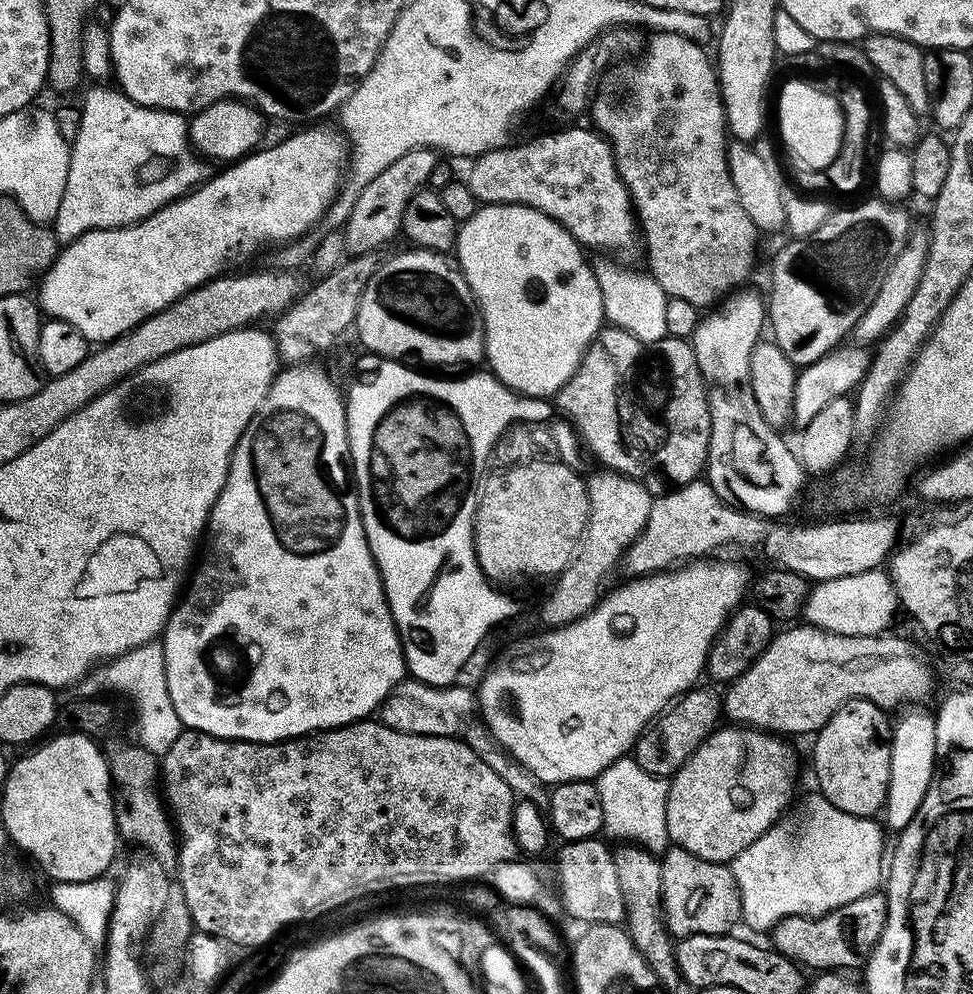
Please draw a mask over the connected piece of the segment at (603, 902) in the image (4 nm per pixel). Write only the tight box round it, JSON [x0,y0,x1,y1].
[556,839,625,925]

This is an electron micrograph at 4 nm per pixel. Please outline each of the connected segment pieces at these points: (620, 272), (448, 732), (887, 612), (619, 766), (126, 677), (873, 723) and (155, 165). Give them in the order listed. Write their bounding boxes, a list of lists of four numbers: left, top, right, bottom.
[[594,258,668,346],[378,678,478,737],[803,571,898,636],[595,758,670,854],[82,643,182,754],[812,700,894,818],[54,86,206,242]]

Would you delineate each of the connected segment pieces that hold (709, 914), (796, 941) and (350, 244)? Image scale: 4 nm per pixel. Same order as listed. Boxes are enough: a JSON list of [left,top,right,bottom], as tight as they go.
[[662,846,742,937],[770,891,887,969],[342,148,438,254]]

